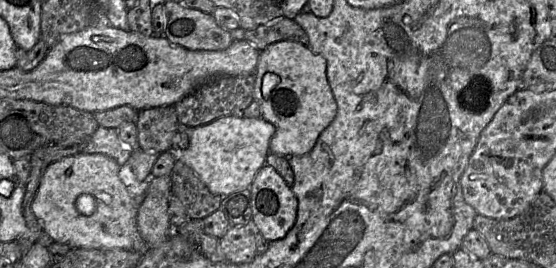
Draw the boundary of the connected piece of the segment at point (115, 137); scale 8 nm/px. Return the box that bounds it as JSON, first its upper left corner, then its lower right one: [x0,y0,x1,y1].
[83,127,133,166]

